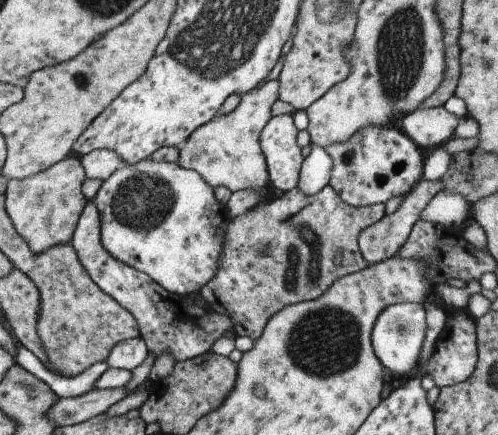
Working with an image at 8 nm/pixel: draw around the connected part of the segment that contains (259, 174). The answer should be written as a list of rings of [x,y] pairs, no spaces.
[[[266,80],[260,88],[243,92],[241,101],[232,112],[216,113],[208,122],[199,126],[179,147],[178,164],[185,169],[195,170],[214,189],[224,188],[231,193],[250,189],[260,193],[269,187],[269,174],[266,159],[259,143],[260,131],[271,120],[271,108],[279,98],[279,80]]]

